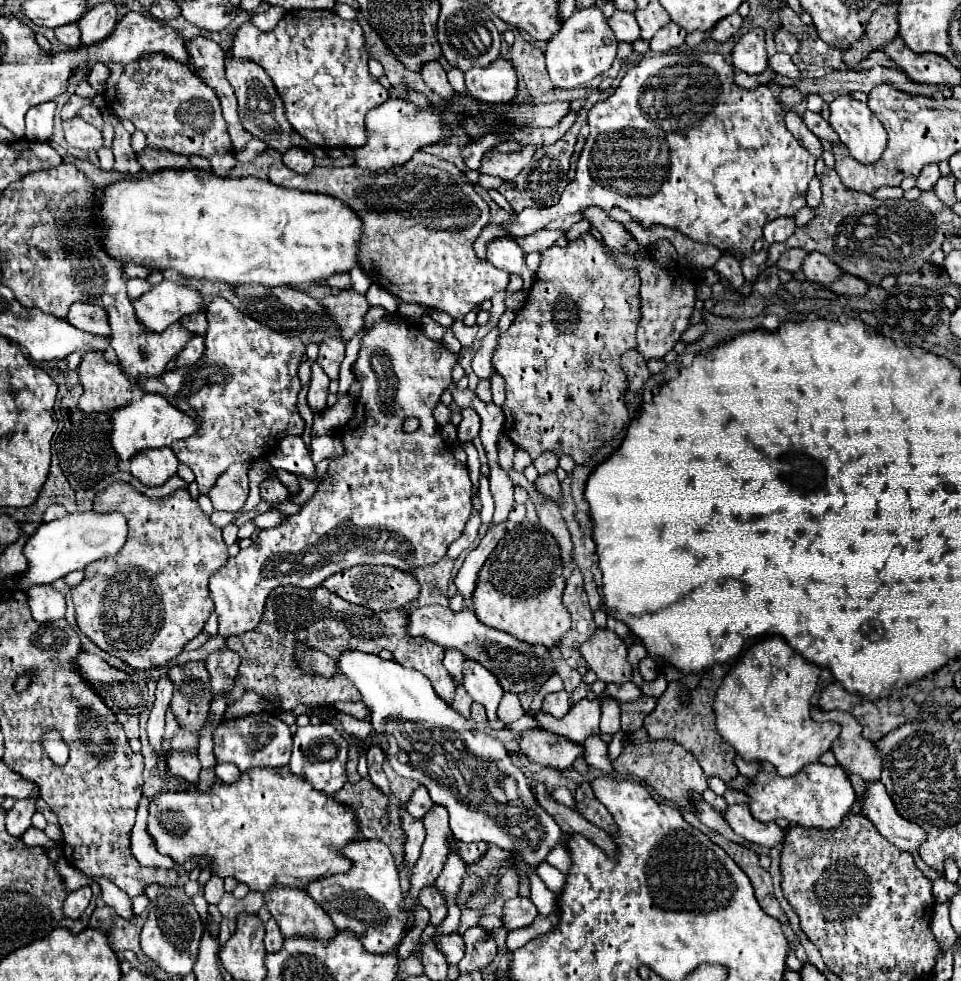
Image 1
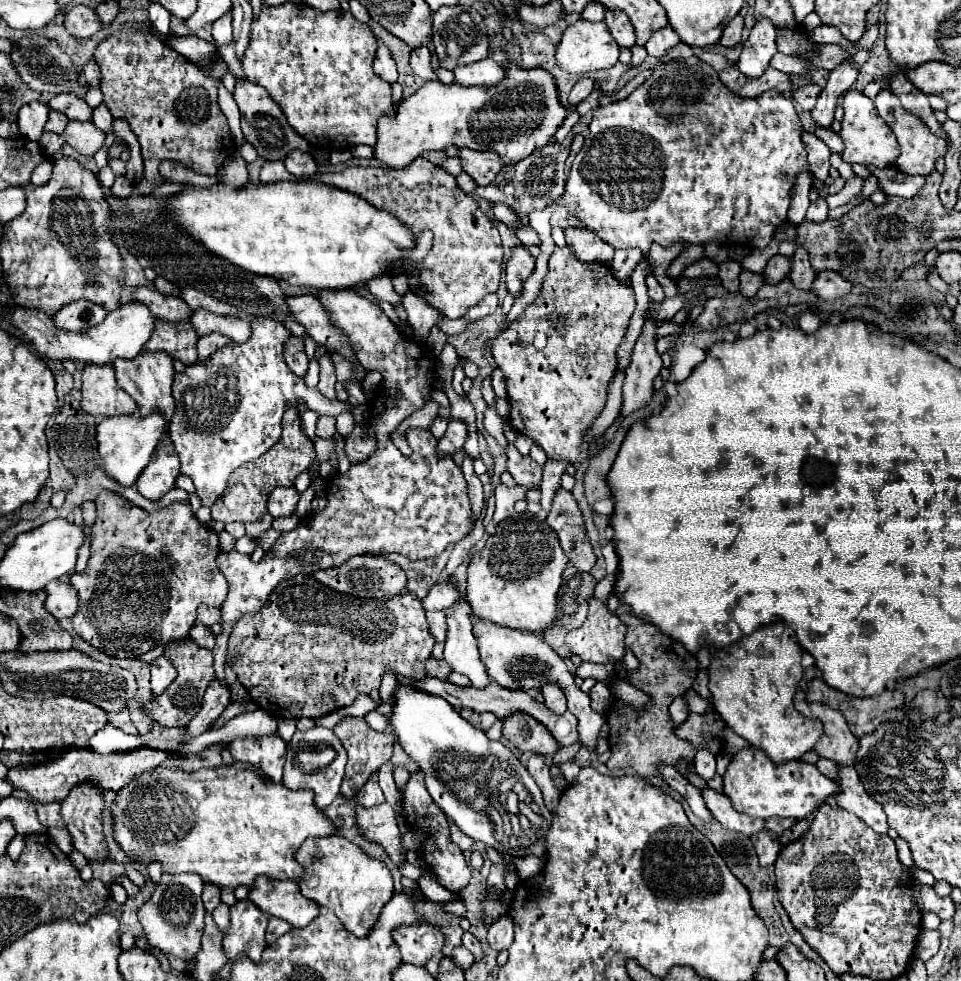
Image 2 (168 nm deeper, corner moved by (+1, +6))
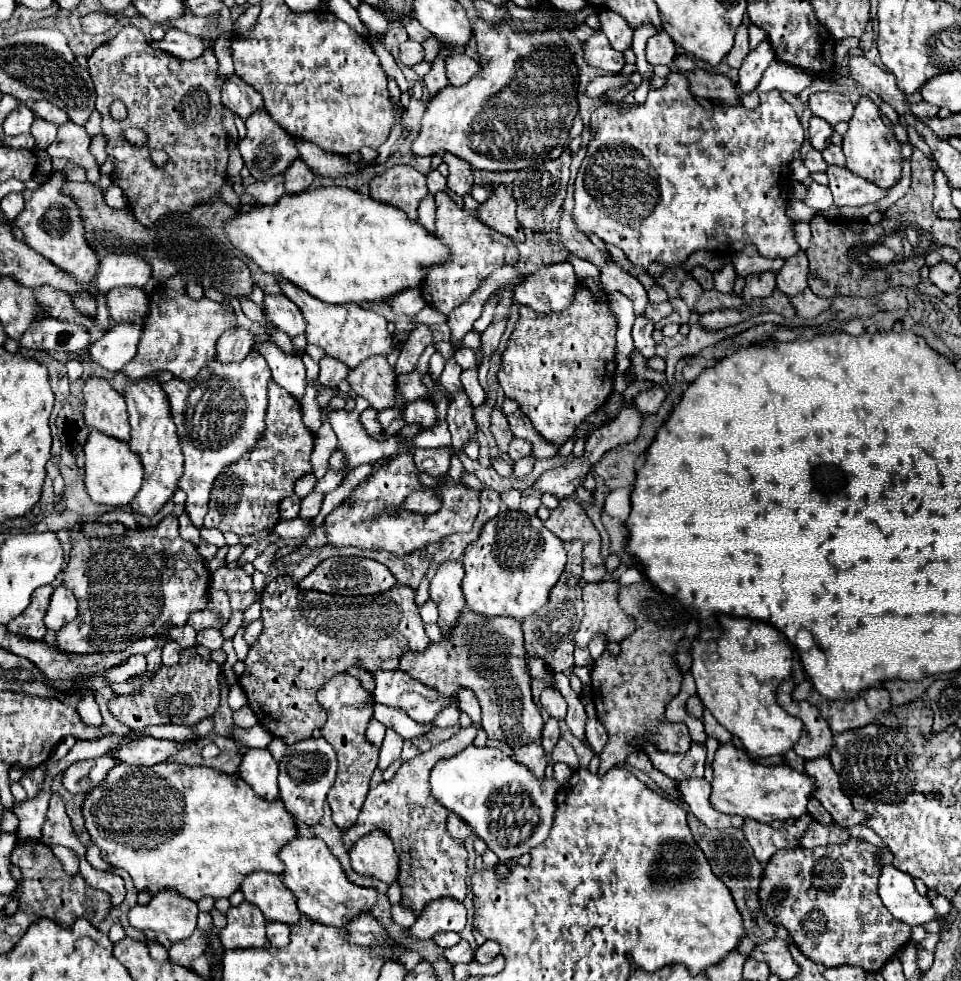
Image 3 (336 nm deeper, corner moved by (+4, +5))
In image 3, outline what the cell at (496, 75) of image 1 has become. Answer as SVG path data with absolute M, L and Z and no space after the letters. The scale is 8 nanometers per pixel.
M460 53L460 55L452 55L446 59L446 75L448 75L450 85L454 85L454 87L468 83L476 75L480 75L480 71L482 71L480 63L476 59L472 59L470 55Z

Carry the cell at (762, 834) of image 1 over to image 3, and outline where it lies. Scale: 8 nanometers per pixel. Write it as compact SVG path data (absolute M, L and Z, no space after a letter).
M686 779L678 783L682 791L682 799L690 805L692 813L710 829L724 829L724 827L742 827L744 817L726 815L712 807L710 803L710 783L706 779Z

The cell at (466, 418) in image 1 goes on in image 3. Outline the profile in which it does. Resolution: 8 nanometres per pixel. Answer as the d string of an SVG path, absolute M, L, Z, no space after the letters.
M436 447L436 449L416 449L414 451L414 463L420 473L428 473L432 477L446 475L450 469L450 447Z

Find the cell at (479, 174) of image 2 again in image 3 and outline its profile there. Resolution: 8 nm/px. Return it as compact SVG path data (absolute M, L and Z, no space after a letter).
M444 153L442 157L448 165L448 189L456 195L466 195L470 193L472 185L474 185L474 175L472 175L472 167L470 163L466 163L464 159L458 159L456 155L450 155L450 153Z

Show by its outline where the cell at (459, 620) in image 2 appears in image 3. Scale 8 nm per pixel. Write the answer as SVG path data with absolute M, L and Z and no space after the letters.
M446 561L438 567L436 577L430 581L430 599L438 605L438 627L448 639L452 635L452 627L456 625L456 619L466 609L464 595L460 589L464 577L464 567L460 561Z

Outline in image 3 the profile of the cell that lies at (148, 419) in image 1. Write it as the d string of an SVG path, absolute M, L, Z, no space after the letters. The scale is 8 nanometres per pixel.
M90 431L88 441L84 445L84 455L86 455L86 463L84 463L84 483L86 483L86 491L92 497L94 503L102 503L102 505L126 505L134 499L134 495L138 493L140 485L142 485L142 477L144 477L144 467L140 461L140 455L130 451L128 443L122 443L120 439L108 437L104 433L98 431Z

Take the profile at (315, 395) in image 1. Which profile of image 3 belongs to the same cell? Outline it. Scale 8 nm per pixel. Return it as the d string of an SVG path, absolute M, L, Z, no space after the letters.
M322 357L320 359L320 375L318 375L318 379L320 379L320 383L324 387L336 387L342 379L346 379L348 371L350 369L342 361L336 361L332 357Z

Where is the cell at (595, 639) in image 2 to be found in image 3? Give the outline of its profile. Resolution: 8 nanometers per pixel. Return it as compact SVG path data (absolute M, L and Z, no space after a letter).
M606 579L602 583L588 583L584 587L584 619L574 635L574 645L586 649L594 637L606 637L608 643L620 643L634 633L634 619L626 615L618 601L618 583Z

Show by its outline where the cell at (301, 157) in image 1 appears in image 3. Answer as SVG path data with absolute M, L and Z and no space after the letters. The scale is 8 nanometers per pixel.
M296 159L284 171L284 179L286 179L286 193L300 193L300 191L306 191L312 185L314 173L302 159Z

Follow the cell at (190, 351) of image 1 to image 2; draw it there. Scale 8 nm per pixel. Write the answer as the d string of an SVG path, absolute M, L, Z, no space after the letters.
M207 334L207 336L201 336L199 342L197 342L197 352L199 352L199 360L207 360L211 354L215 354L219 348L225 348L229 344L229 336L223 336L223 334Z

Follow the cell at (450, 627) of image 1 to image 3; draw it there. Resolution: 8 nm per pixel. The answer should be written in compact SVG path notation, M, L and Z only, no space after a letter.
M526 655L526 663L528 663L528 673L530 673L532 679L540 679L540 681L544 681L548 687L554 689L554 673L552 673L552 669L546 665L544 659L540 659L540 657L528 657L528 655Z

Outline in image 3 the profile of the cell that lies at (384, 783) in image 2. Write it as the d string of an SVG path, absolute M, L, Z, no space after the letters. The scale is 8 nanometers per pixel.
M390 727L390 729L386 731L386 737L384 737L382 747L380 747L378 769L386 769L394 759L400 757L400 751L402 751L402 737Z

